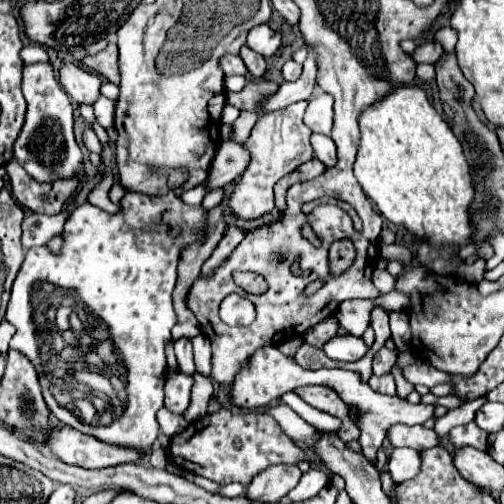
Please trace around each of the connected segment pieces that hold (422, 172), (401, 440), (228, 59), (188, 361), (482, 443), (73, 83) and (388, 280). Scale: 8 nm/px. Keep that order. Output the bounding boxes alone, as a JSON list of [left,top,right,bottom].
[[354,87,474,247],[388,425,440,451],[220,55,246,77],[174,337,194,373],[450,421,488,451],[60,63,100,105],[372,269,394,295]]

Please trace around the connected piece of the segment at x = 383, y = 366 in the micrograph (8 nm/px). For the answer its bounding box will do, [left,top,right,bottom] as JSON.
[372,347,398,375]

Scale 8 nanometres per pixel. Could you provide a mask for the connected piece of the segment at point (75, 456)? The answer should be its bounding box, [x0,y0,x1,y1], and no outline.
[50,427,144,469]

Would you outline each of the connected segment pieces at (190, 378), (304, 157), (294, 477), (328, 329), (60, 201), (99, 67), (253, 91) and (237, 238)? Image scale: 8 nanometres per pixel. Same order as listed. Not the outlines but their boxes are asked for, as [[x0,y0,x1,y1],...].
[[164,371,194,415],[230,101,312,219],[246,465,300,503],[302,317,340,347],[4,159,84,215],[84,43,120,83],[226,81,278,111],[202,227,244,275]]

